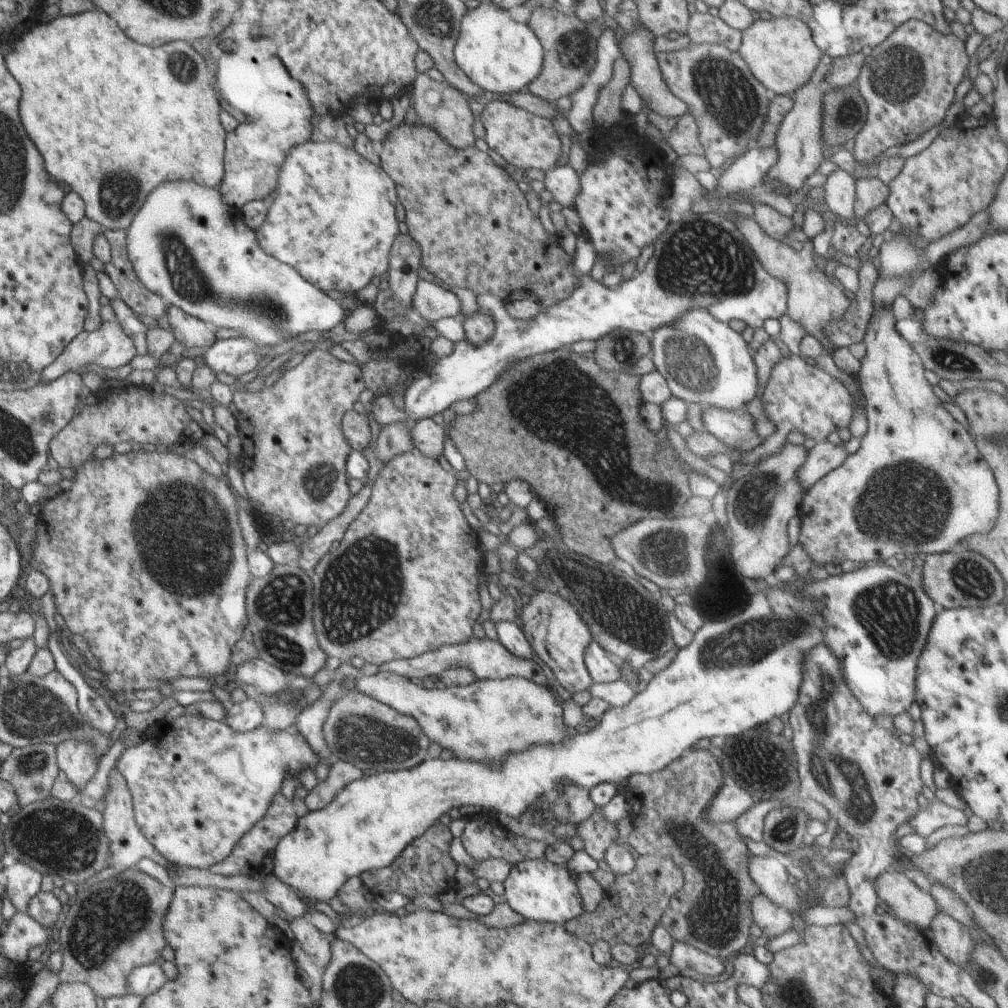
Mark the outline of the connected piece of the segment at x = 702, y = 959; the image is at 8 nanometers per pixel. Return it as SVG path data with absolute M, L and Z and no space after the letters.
M676 941L667 954L669 961L678 970L696 970L702 976L721 977L724 973L724 960L711 957L709 954L686 943Z

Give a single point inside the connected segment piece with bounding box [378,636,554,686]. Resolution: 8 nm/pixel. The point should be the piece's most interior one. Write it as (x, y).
(487, 659)

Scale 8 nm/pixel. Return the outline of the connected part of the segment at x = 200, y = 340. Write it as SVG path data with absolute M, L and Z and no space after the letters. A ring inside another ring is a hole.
M169 306L167 308L166 320L172 334L185 348L211 347L215 341L215 334L202 319L194 318L193 315L186 314L186 311L178 307Z

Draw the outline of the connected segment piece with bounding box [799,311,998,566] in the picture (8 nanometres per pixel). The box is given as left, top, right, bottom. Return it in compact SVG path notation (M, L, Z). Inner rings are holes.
M891 311L871 316L863 339L866 356L861 360L856 381L865 399L868 429L860 438L860 447L803 494L799 543L818 566L829 562L872 564L880 556L874 540L896 542L914 552L914 556L957 550L966 536L992 530L998 516L994 475L978 454L969 430L954 420L932 391L921 358L911 343L898 334L895 322Z

